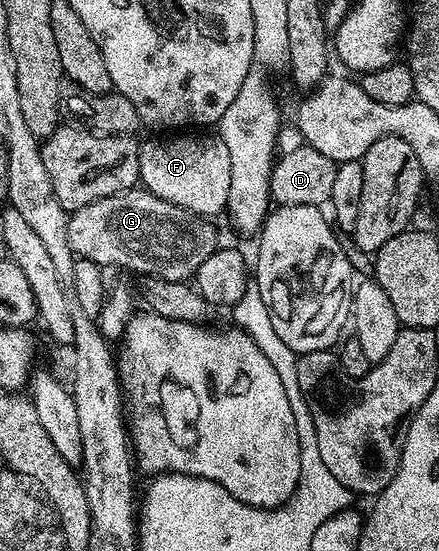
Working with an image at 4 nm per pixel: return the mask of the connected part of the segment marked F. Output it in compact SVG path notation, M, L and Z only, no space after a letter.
M207 135L204 139L195 137L177 137L175 139L153 139L144 141L139 145L139 167L140 182L142 186L159 196L160 199L167 200L179 207L184 207L194 216L211 219L213 215L221 214L226 210L229 202L231 183L231 161L230 154L219 135Z

